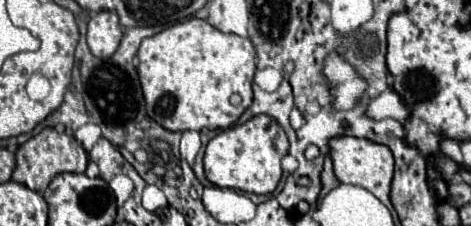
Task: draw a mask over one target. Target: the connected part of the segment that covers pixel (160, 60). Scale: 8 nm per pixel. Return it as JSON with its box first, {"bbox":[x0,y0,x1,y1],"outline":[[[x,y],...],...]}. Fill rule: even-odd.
{"bbox":[138,18,256,130],"outline":[[[192,18],[186,22],[178,22],[150,38],[144,38],[138,50],[138,60],[138,74],[148,116],[166,130],[224,130],[232,126],[252,104],[252,80],[256,72],[256,50],[252,42],[236,34],[224,34],[210,26],[206,20]]]}

